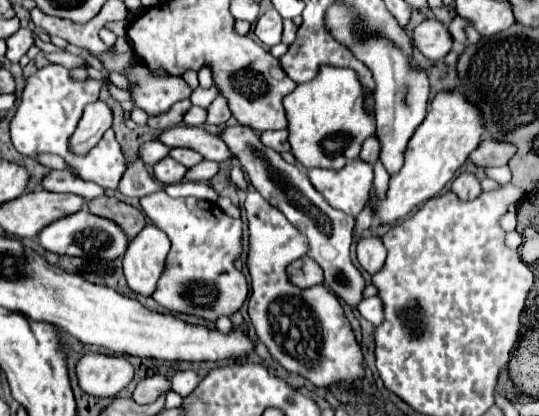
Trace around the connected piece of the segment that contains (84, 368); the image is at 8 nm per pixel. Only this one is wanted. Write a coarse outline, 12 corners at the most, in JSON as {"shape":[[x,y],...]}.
{"shape":[[87,353],[77,363],[83,391],[115,397],[133,379],[123,357]]}

